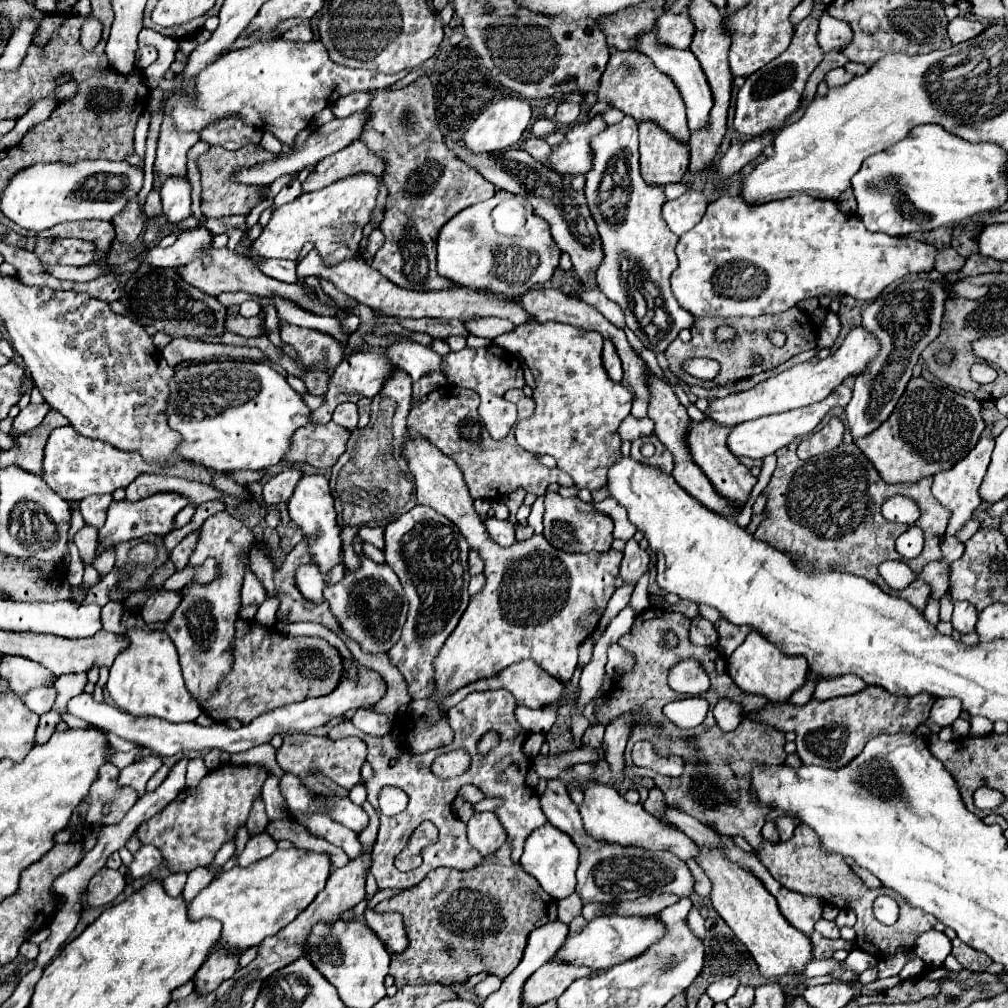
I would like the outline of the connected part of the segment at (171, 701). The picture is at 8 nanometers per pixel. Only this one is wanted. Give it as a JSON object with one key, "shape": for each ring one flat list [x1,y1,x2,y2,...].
{"shape":[[129,628,123,636,127,638,127,642,131,642,131,646,127,646,123,654,117,654,107,682,107,690,115,704,133,716,157,716,169,722,195,720,201,714,201,708,185,688,179,656,167,632]]}

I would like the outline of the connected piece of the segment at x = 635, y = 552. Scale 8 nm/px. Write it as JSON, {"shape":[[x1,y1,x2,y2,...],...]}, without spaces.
{"shape":[[629,540,625,546,625,556,621,562,621,576,624,583,635,587,641,576,648,570,649,554,639,548,635,540]]}

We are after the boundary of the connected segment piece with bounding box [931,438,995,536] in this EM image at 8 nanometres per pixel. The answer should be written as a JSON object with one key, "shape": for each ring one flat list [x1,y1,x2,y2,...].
{"shape":[[981,438,977,442,977,446,969,452,969,456,965,456,961,462,957,462,951,470,943,470,943,472,939,472,939,474,933,476,933,486,931,486,933,496,951,512,945,536,957,536,957,532,973,518,973,512,981,504,981,498,979,498,977,490,979,490,981,480,985,476,985,470,989,466,989,458,991,458,993,446,995,444,993,444,991,438]]}

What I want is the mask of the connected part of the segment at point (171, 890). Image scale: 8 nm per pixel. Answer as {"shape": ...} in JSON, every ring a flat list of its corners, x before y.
{"shape":[[181,872,176,874,170,874,166,878,164,878,162,882,165,891,173,897,181,895,187,880,187,876,188,873]]}

